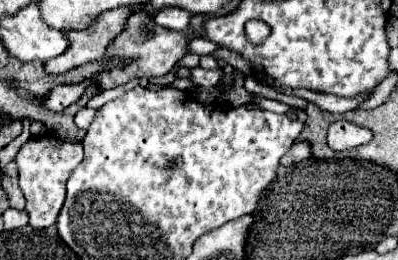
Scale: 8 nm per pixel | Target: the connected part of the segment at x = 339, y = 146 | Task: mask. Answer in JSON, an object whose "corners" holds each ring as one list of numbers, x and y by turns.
{"corners":[[333,122,327,132,327,142,333,150,347,150,371,140,371,130,355,126,351,122]]}

